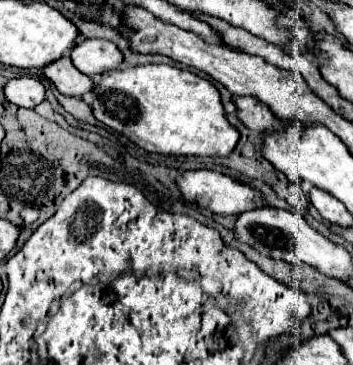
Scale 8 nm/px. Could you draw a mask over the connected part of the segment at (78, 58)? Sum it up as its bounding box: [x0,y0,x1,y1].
[70,39,122,79]

